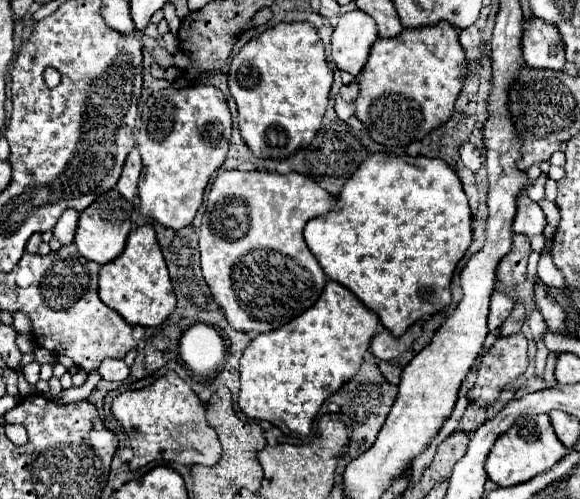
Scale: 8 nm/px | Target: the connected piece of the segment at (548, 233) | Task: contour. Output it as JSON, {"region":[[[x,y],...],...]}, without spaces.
{"region":[[[542,200],[540,202],[540,208],[544,210],[544,216],[546,216],[546,228],[544,228],[544,236],[546,238],[552,238],[556,228],[558,228],[558,222],[560,222],[560,212],[556,208],[554,202],[550,200]]]}

